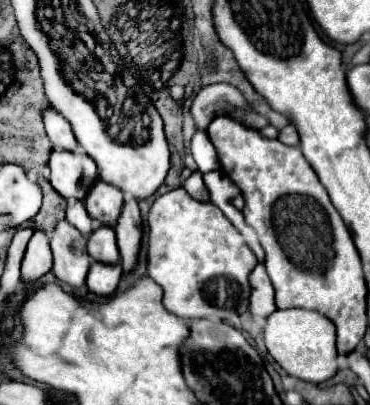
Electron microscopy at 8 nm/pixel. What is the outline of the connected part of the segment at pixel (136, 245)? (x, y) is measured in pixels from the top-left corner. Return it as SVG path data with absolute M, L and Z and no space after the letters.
M128 200L122 208L122 216L118 218L118 224L114 226L116 238L118 238L118 250L120 250L120 266L122 274L128 276L136 264L140 254L140 242L142 242L142 220L140 220L140 208L136 200Z

